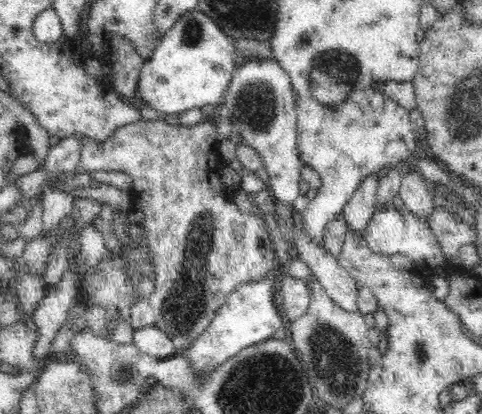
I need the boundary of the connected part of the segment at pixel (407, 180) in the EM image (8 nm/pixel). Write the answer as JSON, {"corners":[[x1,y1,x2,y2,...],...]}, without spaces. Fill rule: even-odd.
{"corners":[[408,166,404,167,399,190,403,208,414,213,418,218,428,219,437,208,430,194,431,184,423,175]]}

